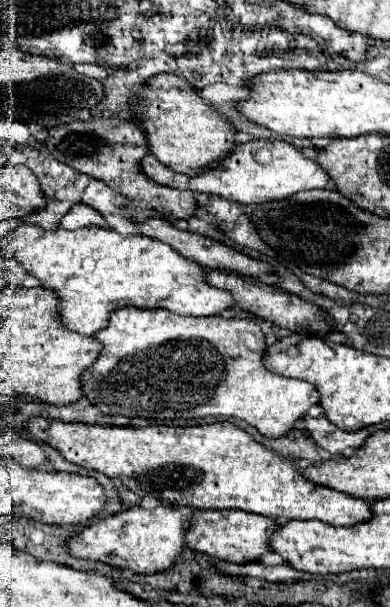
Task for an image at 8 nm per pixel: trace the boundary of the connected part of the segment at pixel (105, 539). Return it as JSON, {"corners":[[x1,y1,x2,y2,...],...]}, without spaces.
{"corners":[[159,505,151,511,131,507,121,513,99,519,97,523,81,529,67,541,67,551,77,559,91,559,113,565,117,569,129,569,139,575,153,575,165,571,185,549,183,535,189,527,189,519,181,511]]}

